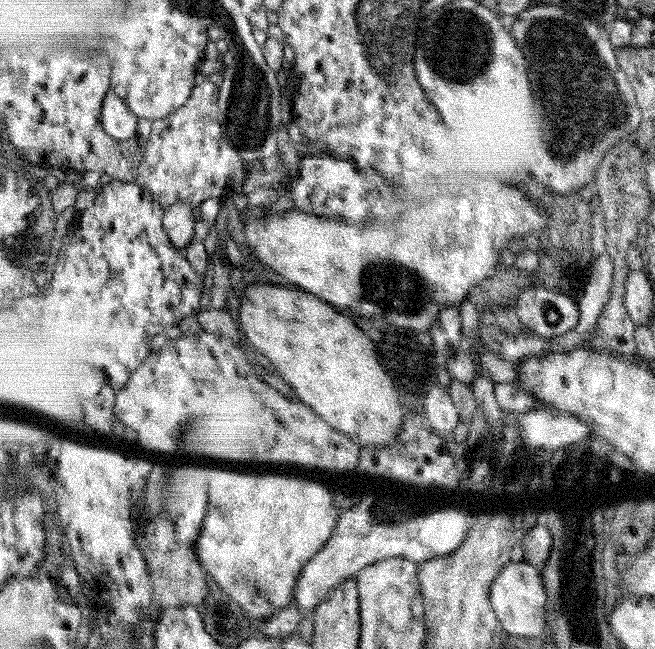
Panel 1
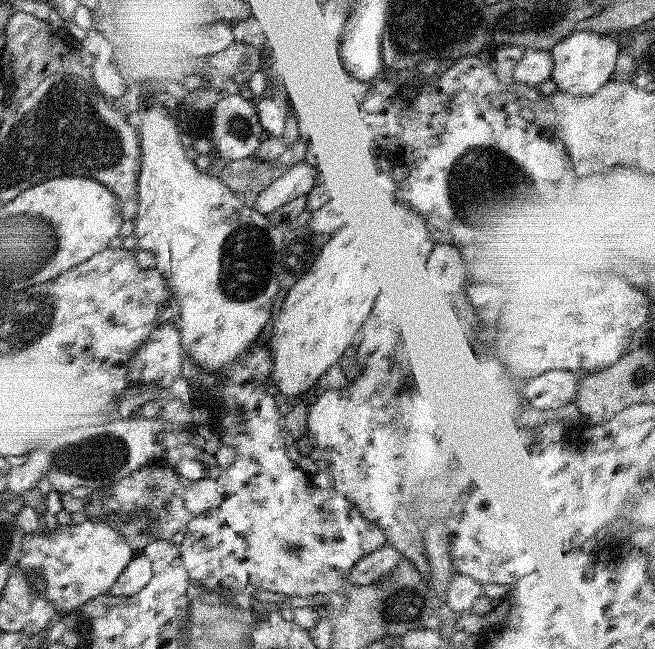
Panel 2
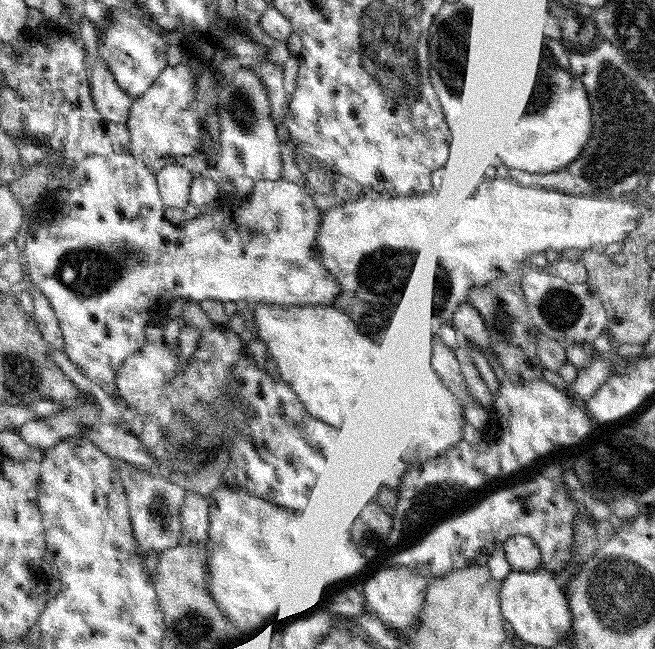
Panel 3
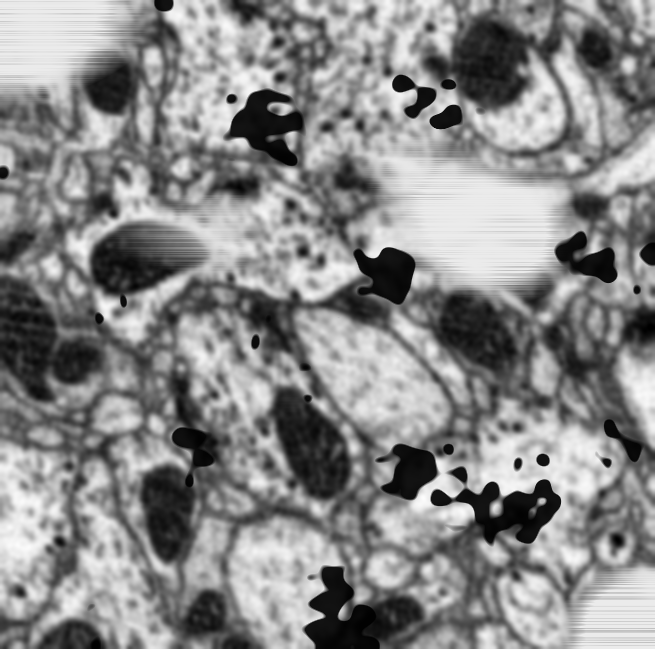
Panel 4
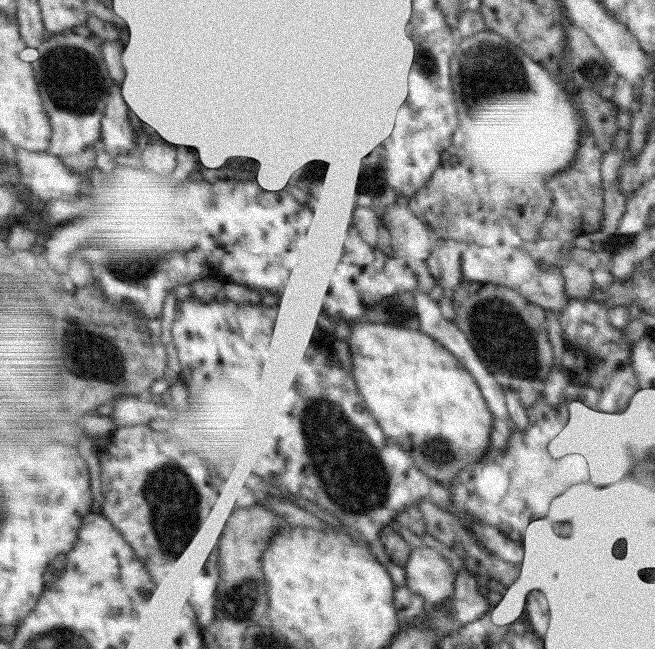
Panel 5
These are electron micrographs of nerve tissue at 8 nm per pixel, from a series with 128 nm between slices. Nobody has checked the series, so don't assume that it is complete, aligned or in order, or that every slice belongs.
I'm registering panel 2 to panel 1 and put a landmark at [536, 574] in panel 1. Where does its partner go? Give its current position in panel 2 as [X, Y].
[560, 54]

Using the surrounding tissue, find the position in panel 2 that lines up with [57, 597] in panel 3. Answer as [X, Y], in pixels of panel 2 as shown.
[634, 519]

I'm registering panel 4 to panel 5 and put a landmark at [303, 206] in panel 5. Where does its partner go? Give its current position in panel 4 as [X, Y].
[319, 208]

